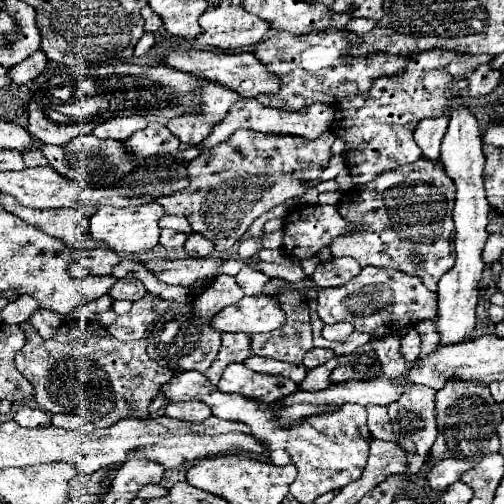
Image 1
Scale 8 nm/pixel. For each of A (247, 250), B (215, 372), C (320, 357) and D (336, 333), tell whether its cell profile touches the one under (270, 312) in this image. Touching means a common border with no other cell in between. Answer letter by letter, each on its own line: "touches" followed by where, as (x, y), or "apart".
A: apart
B: touches (235, 332)
C: apart
D: apart

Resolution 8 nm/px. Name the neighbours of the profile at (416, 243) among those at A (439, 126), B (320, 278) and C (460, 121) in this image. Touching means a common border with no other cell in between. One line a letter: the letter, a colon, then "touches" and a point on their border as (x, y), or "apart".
A: touches (430, 159)
B: touches (349, 257)
C: touches (453, 223)

